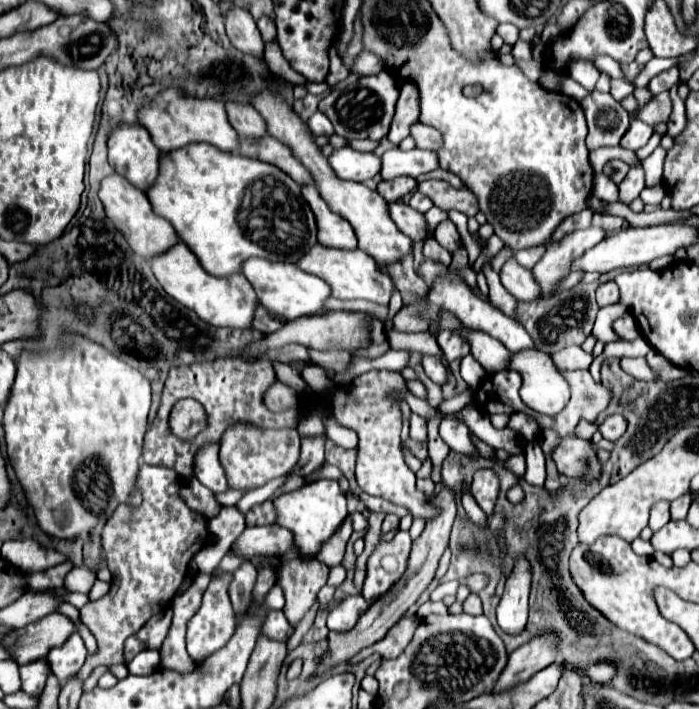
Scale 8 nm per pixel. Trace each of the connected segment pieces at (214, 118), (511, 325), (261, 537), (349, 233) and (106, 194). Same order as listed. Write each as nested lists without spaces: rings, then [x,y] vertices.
[[[178,88],[164,90],[154,102],[150,102],[148,108],[142,108],[140,124],[150,132],[154,144],[164,154],[178,150],[192,142],[208,142],[224,152],[236,152],[240,144],[238,132],[230,126],[230,120],[226,116],[226,108],[222,106],[222,102],[184,98]]]
[[[450,268],[450,274],[448,276],[436,278],[436,282],[434,282],[432,290],[428,292],[428,296],[430,296],[430,300],[434,300],[434,304],[438,304],[440,308],[446,308],[458,320],[462,320],[462,324],[476,326],[476,328],[484,330],[486,334],[490,334],[496,340],[500,340],[508,350],[514,350],[516,352],[516,350],[522,350],[522,348],[534,348],[534,342],[528,336],[528,332],[522,328],[522,324],[510,320],[508,316],[504,316],[502,312],[498,312],[498,308],[494,308],[488,302],[482,302],[478,296],[474,296],[472,290],[468,288],[468,284],[464,284],[464,280],[458,278],[452,268]]]
[[[248,526],[230,546],[240,558],[252,560],[256,556],[274,556],[278,552],[286,552],[292,546],[290,532],[280,526]]]
[[[302,186],[302,196],[314,210],[314,216],[318,222],[318,242],[322,246],[338,248],[338,250],[356,250],[358,248],[356,234],[354,234],[352,226],[348,224],[348,220],[334,214],[316,188]]]
[[[112,174],[112,176],[104,178],[98,196],[106,208],[106,216],[110,216],[114,226],[124,234],[124,238],[130,244],[130,248],[134,250],[134,254],[140,254],[142,258],[152,260],[154,256],[168,252],[174,244],[180,242],[174,226],[170,222],[166,222],[166,218],[154,214],[148,196],[142,190],[134,188],[124,176]]]

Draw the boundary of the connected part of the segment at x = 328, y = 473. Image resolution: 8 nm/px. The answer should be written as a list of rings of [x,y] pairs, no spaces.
[[[324,464],[324,466],[320,466],[320,470],[306,476],[305,482],[312,483],[320,479],[338,480],[340,476],[342,476],[342,472],[340,472],[336,466],[332,466],[332,464]]]

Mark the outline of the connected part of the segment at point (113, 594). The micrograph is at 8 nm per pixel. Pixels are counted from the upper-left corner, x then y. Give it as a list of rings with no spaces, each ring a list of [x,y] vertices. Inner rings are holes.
[[[142,464],[136,486],[142,492],[142,504],[136,508],[120,504],[102,530],[102,550],[112,574],[112,584],[106,596],[88,602],[80,610],[82,622],[98,642],[98,650],[88,654],[84,668],[78,672],[82,680],[86,680],[98,664],[124,664],[124,640],[136,634],[154,614],[166,610],[186,578],[188,562],[208,538],[206,518],[188,508],[178,494],[182,482],[174,468]]]

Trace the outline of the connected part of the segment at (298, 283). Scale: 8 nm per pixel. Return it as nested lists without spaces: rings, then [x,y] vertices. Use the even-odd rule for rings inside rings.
[[[250,258],[242,266],[242,274],[248,278],[248,282],[258,292],[260,304],[286,320],[296,320],[300,316],[312,316],[324,310],[326,298],[330,298],[330,286],[320,280],[318,276],[312,276],[308,272],[302,272],[296,268],[296,264],[282,264],[282,262],[270,262],[264,258]]]

